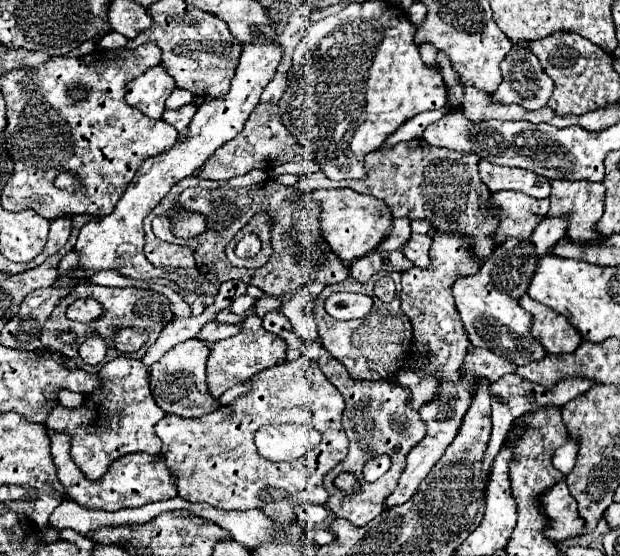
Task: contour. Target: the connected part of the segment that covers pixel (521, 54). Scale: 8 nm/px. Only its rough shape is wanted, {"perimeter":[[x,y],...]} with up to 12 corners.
{"perimeter":[[515,44],[501,62],[495,102],[539,110],[553,80]]}

